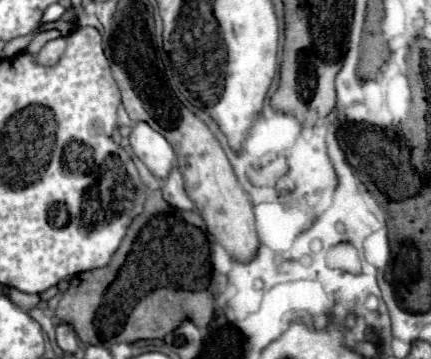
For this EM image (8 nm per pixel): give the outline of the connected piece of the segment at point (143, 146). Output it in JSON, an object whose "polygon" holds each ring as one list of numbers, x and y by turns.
{"polygon":[[139,122,133,126,131,132,131,148,135,156,157,176,167,178,171,174,171,168,175,168,177,154,171,148,171,144,153,128,149,128,145,122]]}

